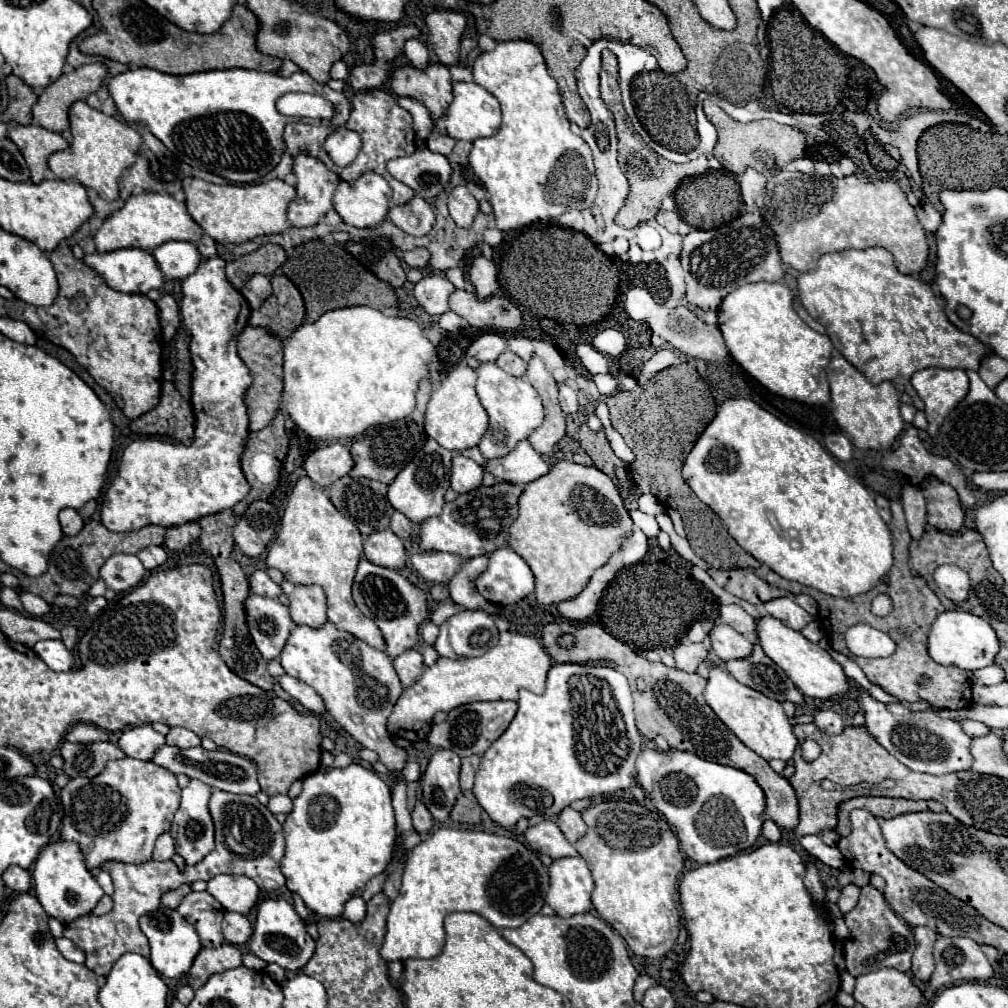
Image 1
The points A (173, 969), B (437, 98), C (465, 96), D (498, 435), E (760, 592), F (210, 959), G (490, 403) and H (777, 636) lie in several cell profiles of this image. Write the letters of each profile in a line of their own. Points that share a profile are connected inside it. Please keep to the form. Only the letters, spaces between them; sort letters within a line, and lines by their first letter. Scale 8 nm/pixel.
A
B
C
D G
E
F
H

